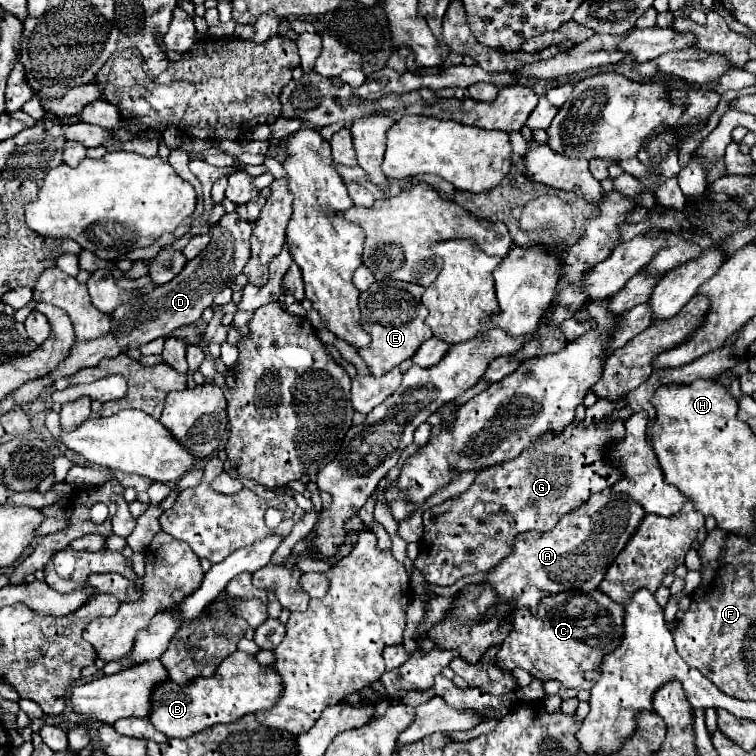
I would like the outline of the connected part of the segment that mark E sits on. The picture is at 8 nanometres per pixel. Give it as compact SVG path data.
M398 280L374 282L374 286L370 286L366 292L360 294L360 310L364 320L362 326L372 336L372 344L360 350L360 356L364 358L374 376L384 376L404 360L412 358L414 352L420 348L420 344L432 336L432 330L424 324L428 310L420 302L422 294L424 294L422 286Z

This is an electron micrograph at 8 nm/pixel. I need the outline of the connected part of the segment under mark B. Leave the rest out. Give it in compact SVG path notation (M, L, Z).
M236 650L230 654L210 678L196 678L188 686L160 684L152 694L150 722L168 738L190 738L214 724L230 724L246 714L270 710L282 696L282 678L270 666L260 666L258 660Z

